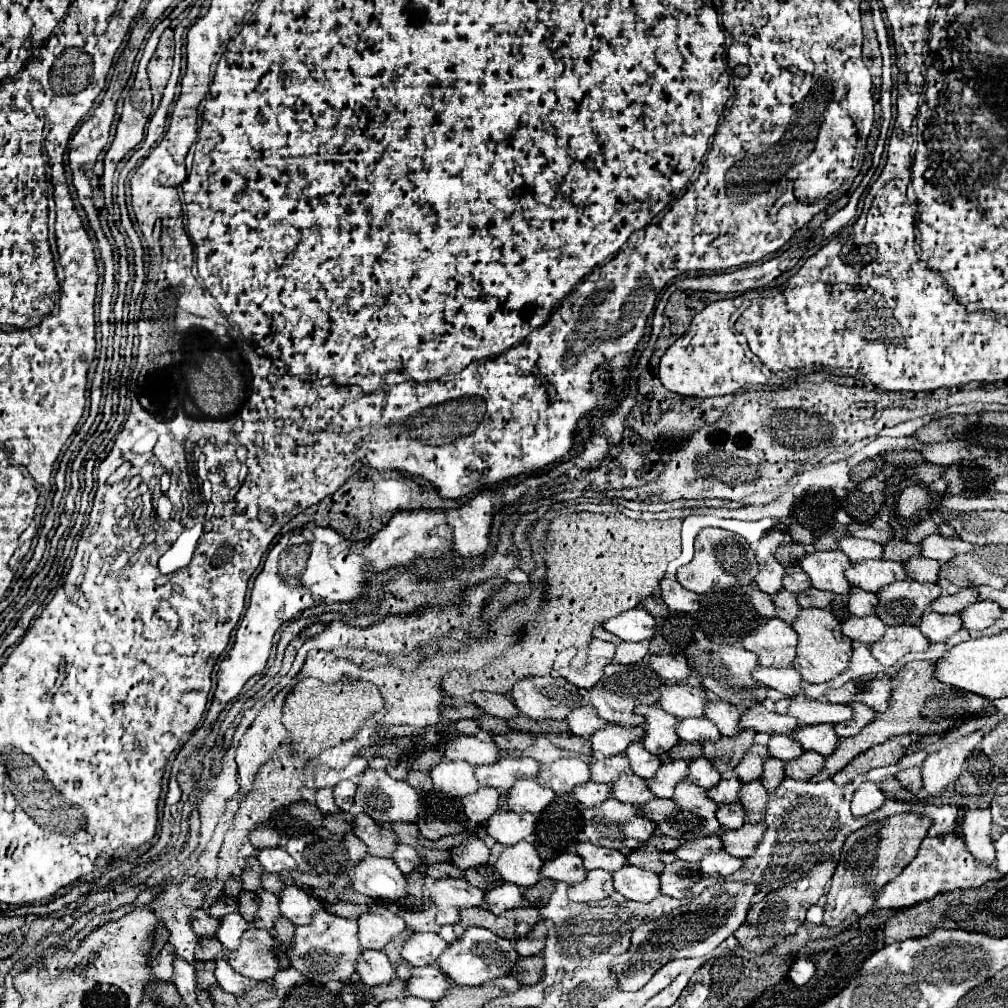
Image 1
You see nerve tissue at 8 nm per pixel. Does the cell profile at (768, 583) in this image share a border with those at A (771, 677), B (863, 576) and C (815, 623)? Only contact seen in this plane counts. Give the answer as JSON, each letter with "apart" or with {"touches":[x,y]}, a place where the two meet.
{"A":"apart","B":"apart","C":"apart"}

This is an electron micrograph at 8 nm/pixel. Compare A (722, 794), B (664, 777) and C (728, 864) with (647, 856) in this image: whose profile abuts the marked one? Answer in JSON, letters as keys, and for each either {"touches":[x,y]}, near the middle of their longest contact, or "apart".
{"A":"apart","B":"apart","C":"apart"}

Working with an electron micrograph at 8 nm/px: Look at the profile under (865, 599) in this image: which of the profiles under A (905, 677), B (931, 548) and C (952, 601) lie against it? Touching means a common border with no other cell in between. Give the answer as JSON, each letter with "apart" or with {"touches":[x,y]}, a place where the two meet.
{"A":"apart","B":"apart","C":"apart"}

